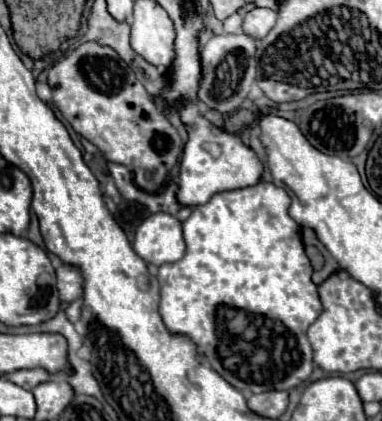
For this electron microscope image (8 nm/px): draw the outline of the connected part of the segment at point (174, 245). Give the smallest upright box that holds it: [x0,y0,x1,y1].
[133,214,185,264]

